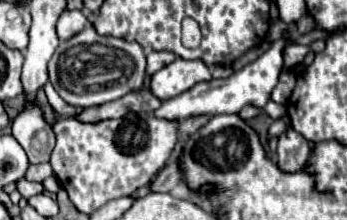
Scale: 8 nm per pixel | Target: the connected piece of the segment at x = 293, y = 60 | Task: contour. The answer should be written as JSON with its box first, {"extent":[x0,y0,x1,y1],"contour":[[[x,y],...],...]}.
{"extent":[284,44,308,70],"contour":[[[288,44],[286,48],[284,48],[284,70],[292,70],[294,66],[298,66],[302,60],[304,60],[304,56],[306,56],[306,52],[308,52],[308,46],[302,46],[302,44]]]}

